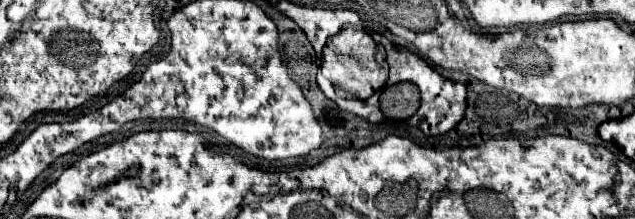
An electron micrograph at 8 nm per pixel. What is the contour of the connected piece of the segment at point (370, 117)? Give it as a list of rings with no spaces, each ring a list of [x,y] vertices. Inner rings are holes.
[[[323,90],[323,94],[327,98],[331,98],[341,110],[345,112],[351,112],[351,114],[357,114],[361,118],[365,118],[367,122],[383,122],[383,116],[381,116],[381,110],[379,110],[379,94],[375,94],[373,98],[367,98],[365,102],[357,102],[357,100],[347,100],[347,98],[339,98],[335,96],[333,90]]]

